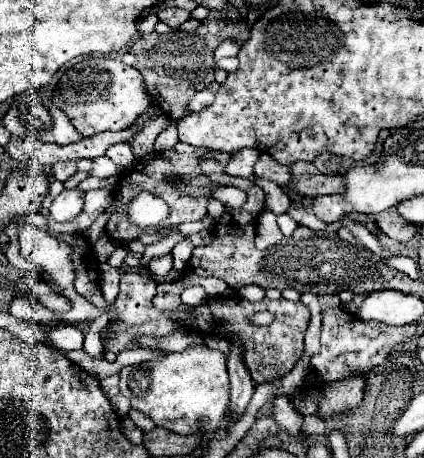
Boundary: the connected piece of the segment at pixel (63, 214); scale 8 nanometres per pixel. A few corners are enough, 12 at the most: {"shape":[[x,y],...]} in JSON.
{"shape":[[64,189],[50,205],[56,221],[82,213],[84,193]]}

